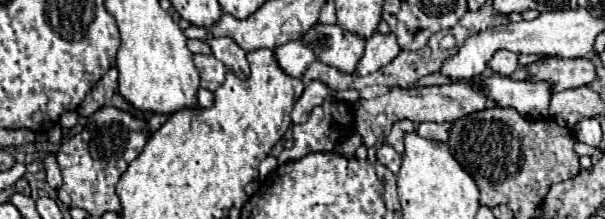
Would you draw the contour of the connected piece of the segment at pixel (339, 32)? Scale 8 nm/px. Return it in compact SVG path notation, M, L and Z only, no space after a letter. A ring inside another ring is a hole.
M313 25L305 35L303 35L311 49L315 49L315 55L319 61L337 67L343 73L353 73L359 59L365 53L365 43L367 39L345 31L339 25Z

